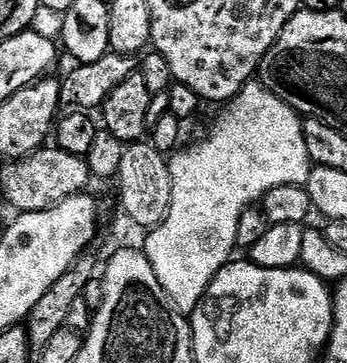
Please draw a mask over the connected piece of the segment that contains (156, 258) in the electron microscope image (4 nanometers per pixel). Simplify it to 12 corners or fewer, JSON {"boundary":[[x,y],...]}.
{"boundary":[[246,83],[168,160],[143,244],[192,316],[241,214],[311,170],[302,116]]}

